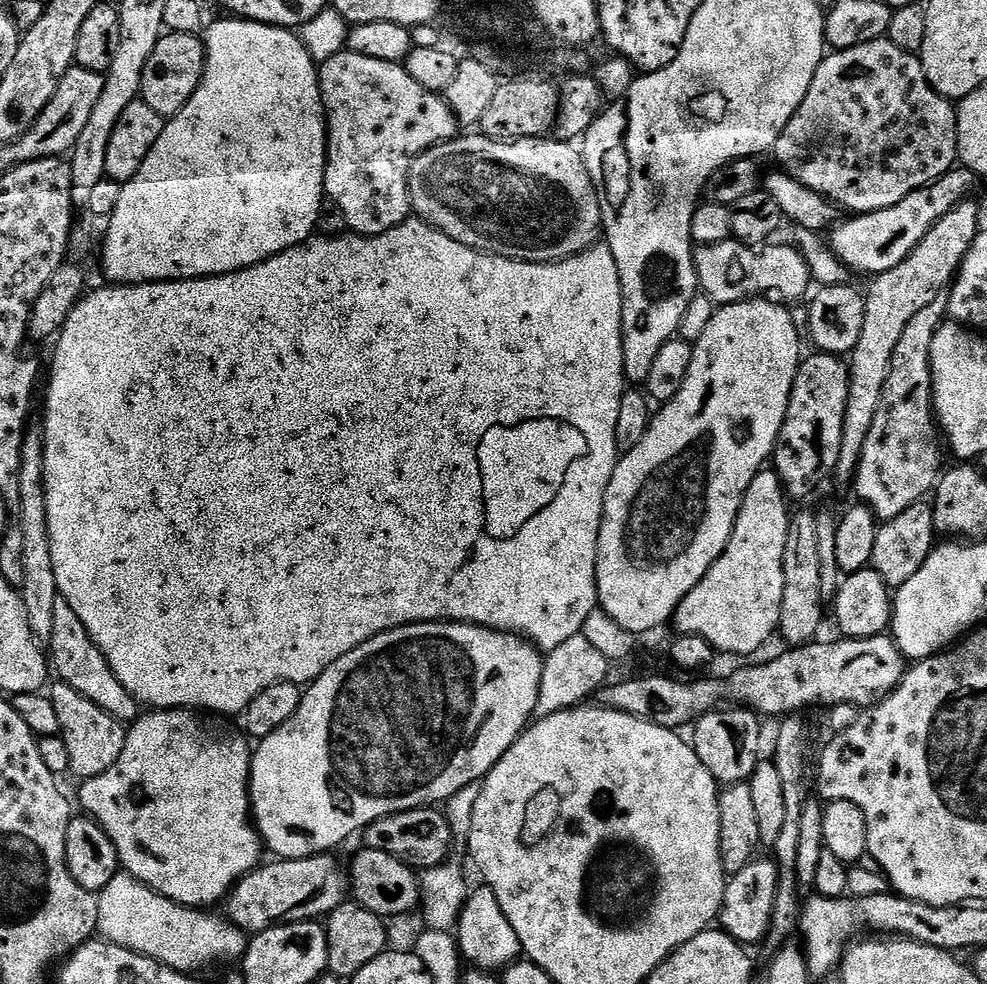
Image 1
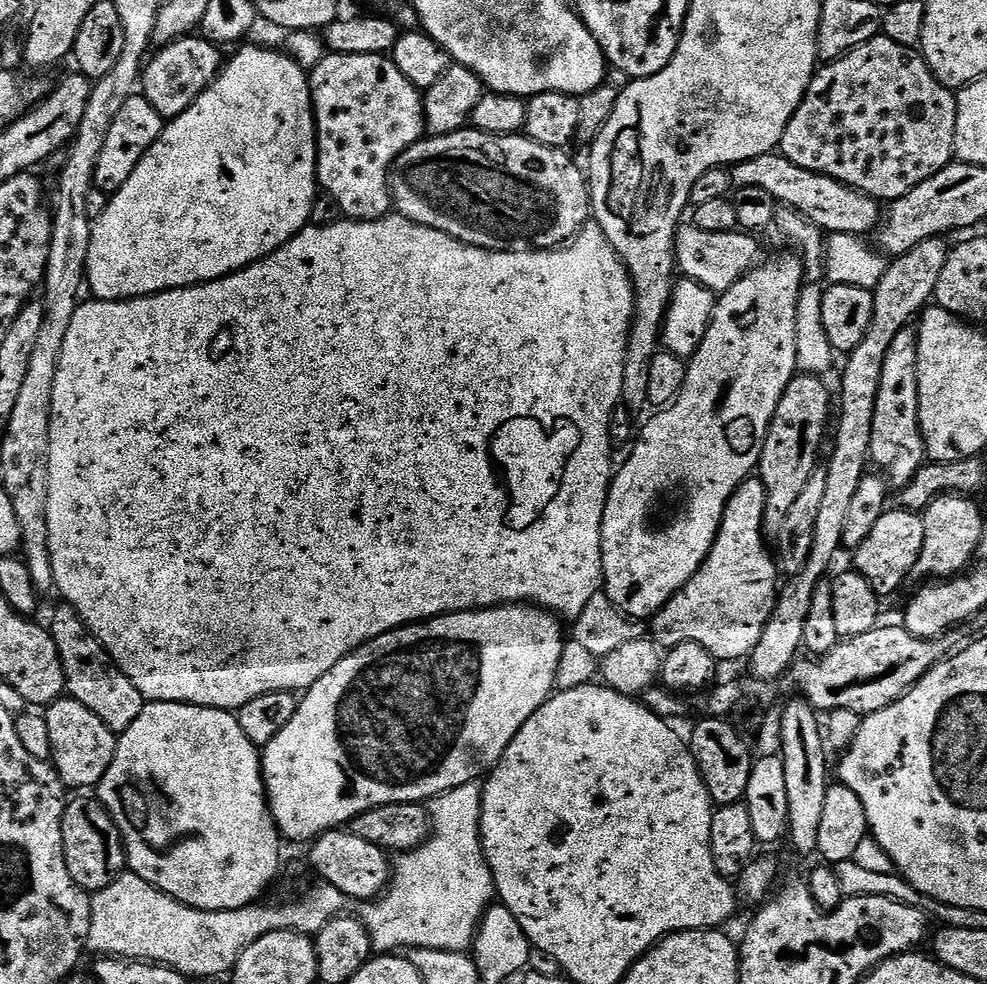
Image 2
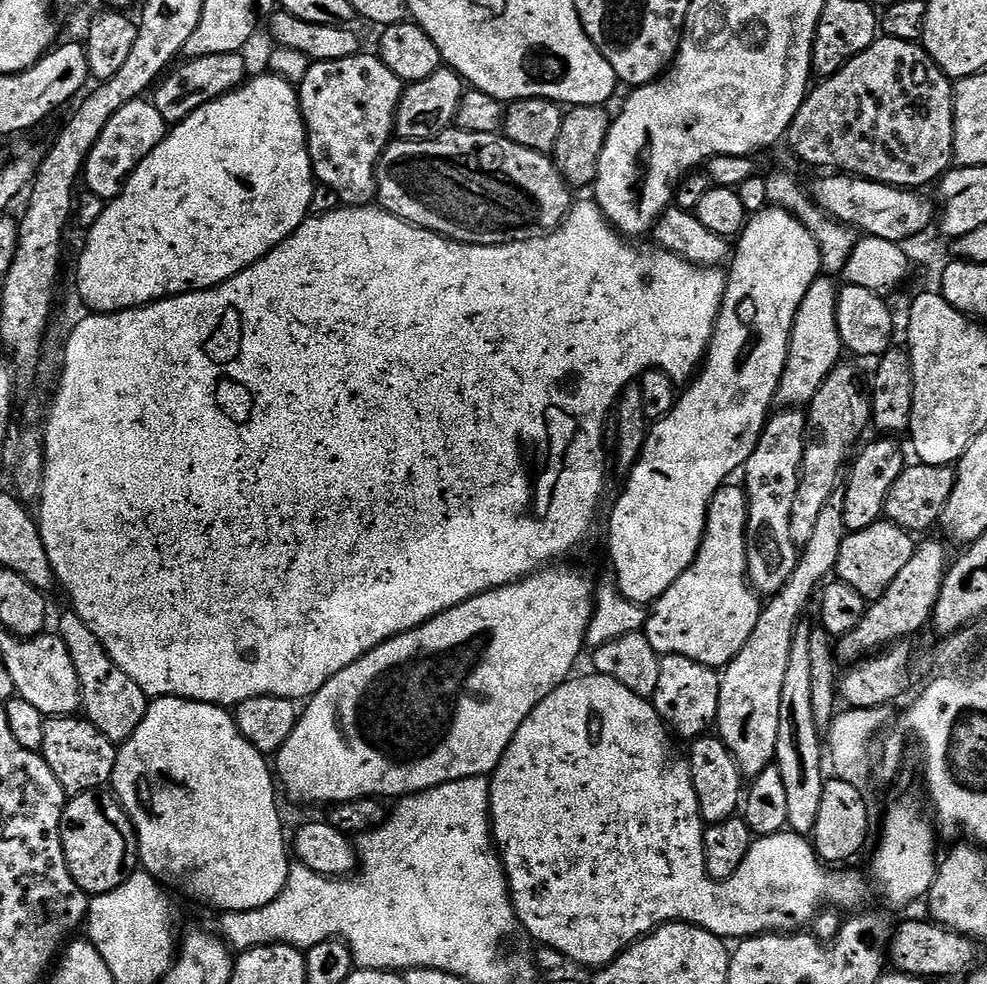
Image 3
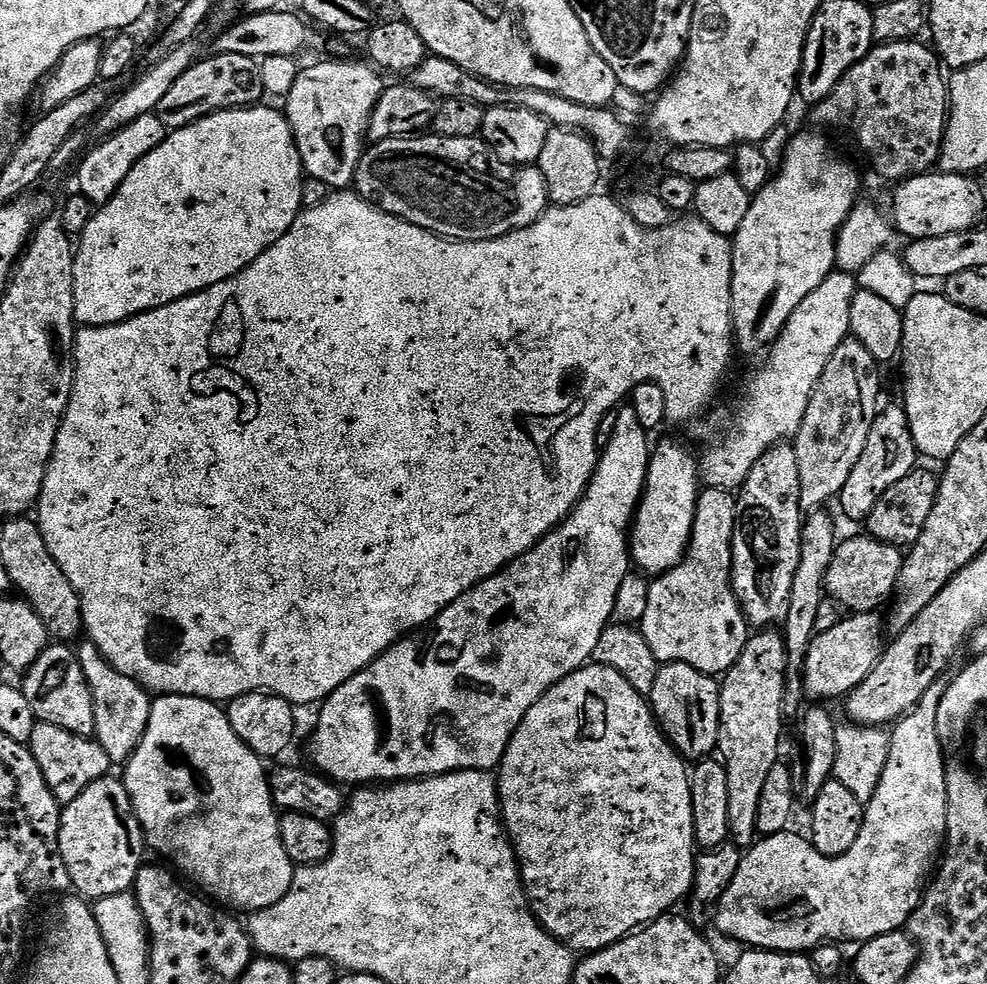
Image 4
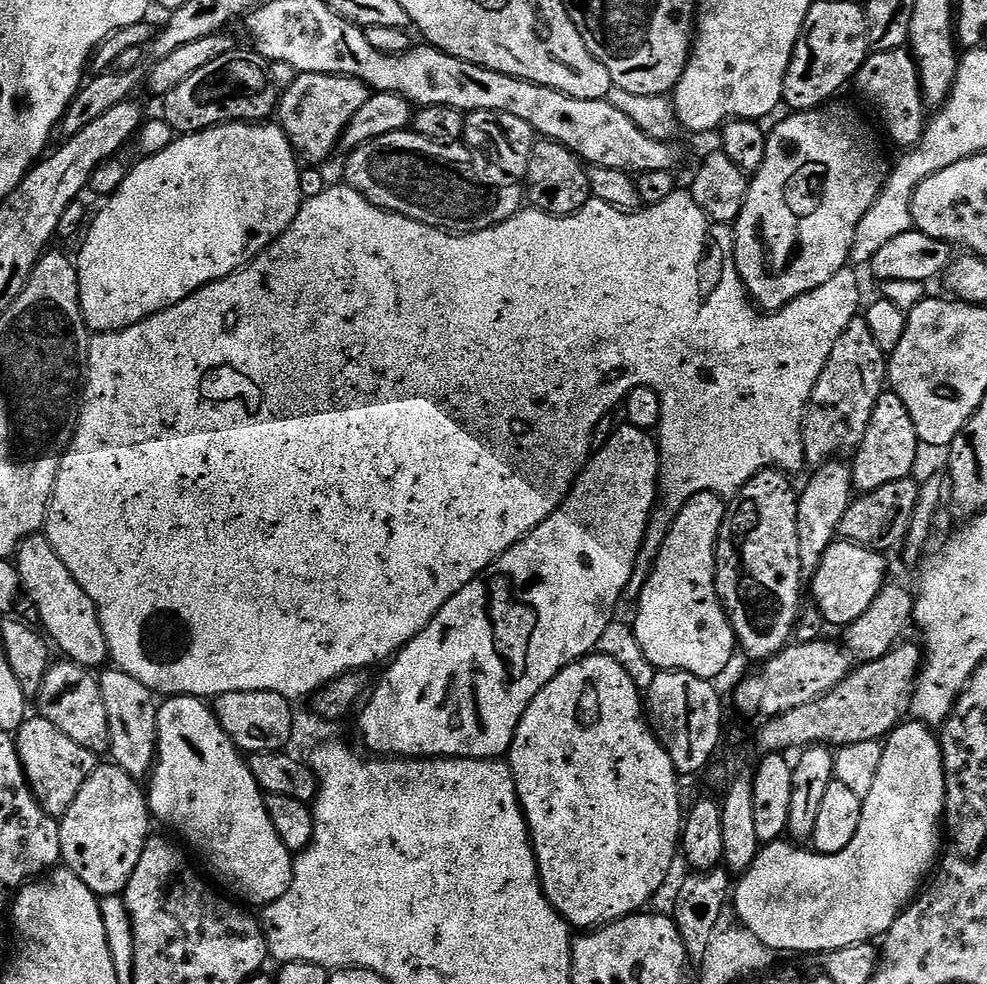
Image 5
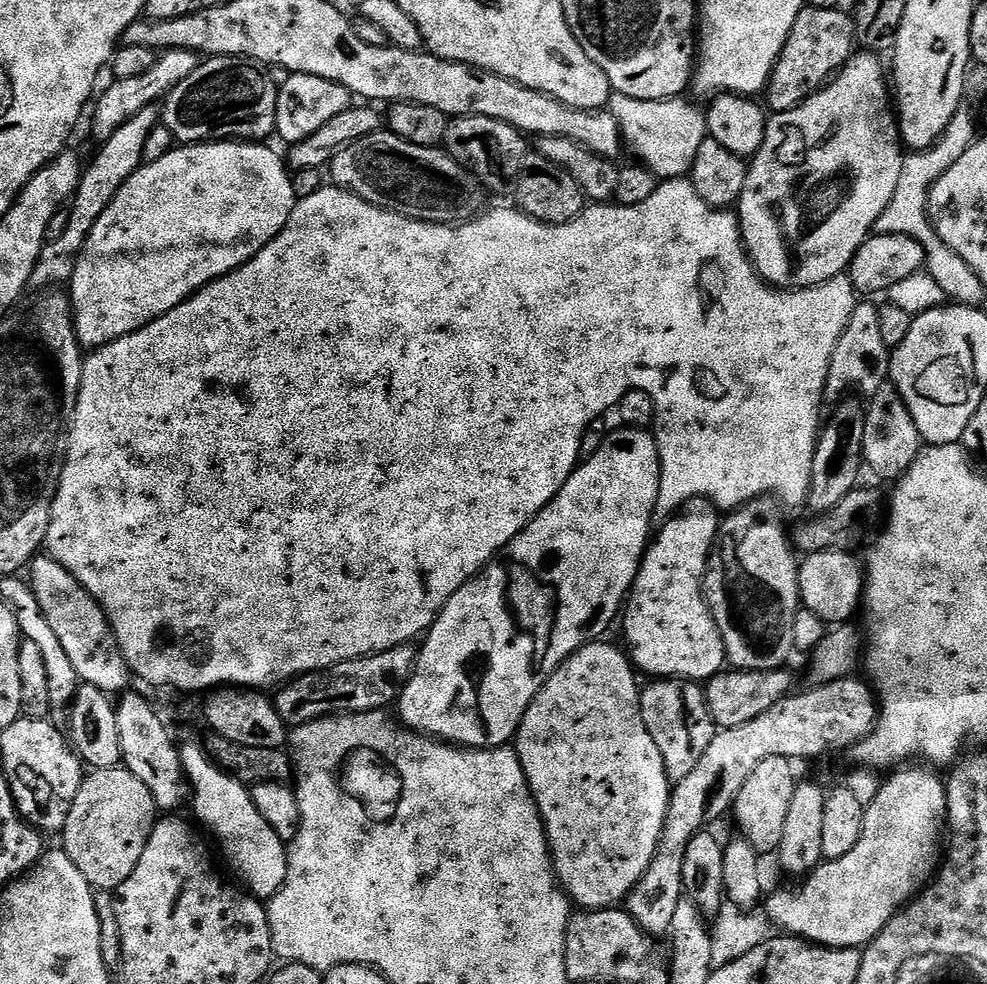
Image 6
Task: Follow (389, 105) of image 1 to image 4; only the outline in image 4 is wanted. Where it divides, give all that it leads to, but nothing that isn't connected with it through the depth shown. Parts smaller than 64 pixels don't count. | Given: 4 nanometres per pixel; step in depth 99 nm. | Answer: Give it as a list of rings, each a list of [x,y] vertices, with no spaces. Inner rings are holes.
[[[324,60],[321,64],[310,65],[309,68],[301,67],[294,87],[282,104],[282,111],[288,118],[305,173],[326,182],[329,190],[348,190],[353,187],[358,162],[364,156],[368,140],[370,118],[386,87],[385,77],[371,63],[363,63],[355,64],[352,60]]]

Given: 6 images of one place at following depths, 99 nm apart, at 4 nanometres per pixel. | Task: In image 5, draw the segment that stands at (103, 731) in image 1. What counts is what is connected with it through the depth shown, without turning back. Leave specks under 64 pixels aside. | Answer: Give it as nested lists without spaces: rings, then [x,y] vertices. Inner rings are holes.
[[[39,714],[33,715],[33,720],[32,717],[25,719],[16,729],[14,739],[24,767],[24,776],[28,779],[34,798],[43,806],[47,816],[64,816],[66,810],[70,810],[74,798],[78,798],[82,782],[86,782],[86,778],[90,778],[90,774],[98,767],[97,753],[66,738],[66,734],[62,734],[54,722],[46,722],[46,718]]]

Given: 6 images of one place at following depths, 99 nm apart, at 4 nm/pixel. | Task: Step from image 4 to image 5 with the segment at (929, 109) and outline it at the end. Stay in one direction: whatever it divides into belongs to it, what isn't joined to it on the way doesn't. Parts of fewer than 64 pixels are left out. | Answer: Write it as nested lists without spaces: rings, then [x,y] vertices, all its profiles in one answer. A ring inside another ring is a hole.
[[[908,48],[872,52],[856,75],[854,88],[872,103],[877,118],[884,123],[889,138],[900,147],[900,150],[911,150],[920,143],[924,129],[928,127],[930,108],[924,103],[920,71]]]

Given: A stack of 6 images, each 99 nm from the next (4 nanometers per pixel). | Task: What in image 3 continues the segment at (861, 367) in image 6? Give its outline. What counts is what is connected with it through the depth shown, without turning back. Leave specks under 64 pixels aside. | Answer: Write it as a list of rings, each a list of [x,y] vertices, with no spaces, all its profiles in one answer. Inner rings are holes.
[[[847,362],[837,364],[834,370],[830,370],[814,398],[808,401],[806,415],[808,425],[804,435],[804,466],[800,474],[798,494],[794,494],[794,506],[790,510],[790,538],[800,550],[810,542],[816,519],[820,517],[830,494],[834,494],[841,483],[840,471],[843,468],[845,471],[850,453],[857,447],[856,439],[870,428],[872,405],[865,381],[864,384],[860,381],[859,370]]]

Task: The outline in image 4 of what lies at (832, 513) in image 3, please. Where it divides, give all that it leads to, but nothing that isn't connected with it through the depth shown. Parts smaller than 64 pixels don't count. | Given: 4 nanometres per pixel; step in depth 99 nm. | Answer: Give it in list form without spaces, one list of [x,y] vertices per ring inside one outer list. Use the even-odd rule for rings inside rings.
[[[760,630],[749,635],[738,662],[729,672],[723,673],[720,680],[720,729],[718,730],[718,759],[726,770],[726,787],[728,793],[731,843],[741,850],[748,850],[758,840],[758,801],[762,798],[762,789],[766,786],[766,777],[776,764],[781,763],[780,735],[784,732],[784,693],[786,677],[789,675],[788,651],[784,637],[776,630]]]

